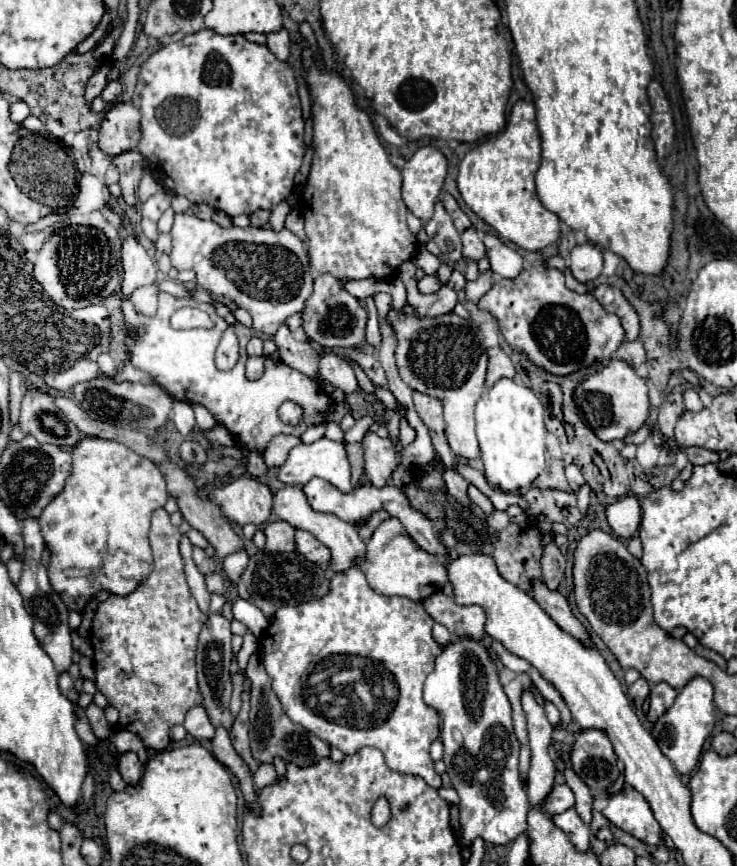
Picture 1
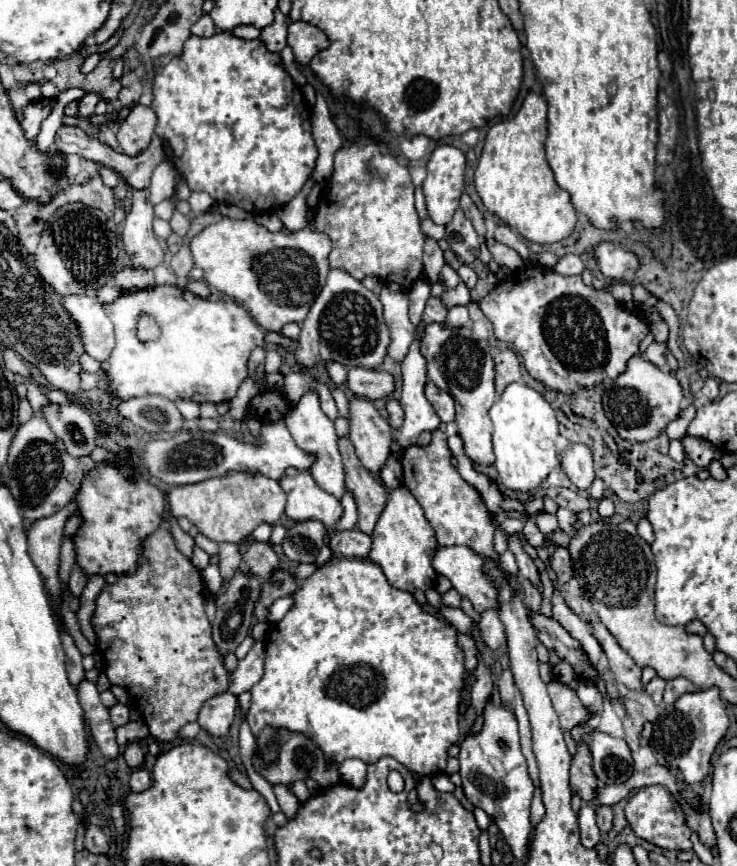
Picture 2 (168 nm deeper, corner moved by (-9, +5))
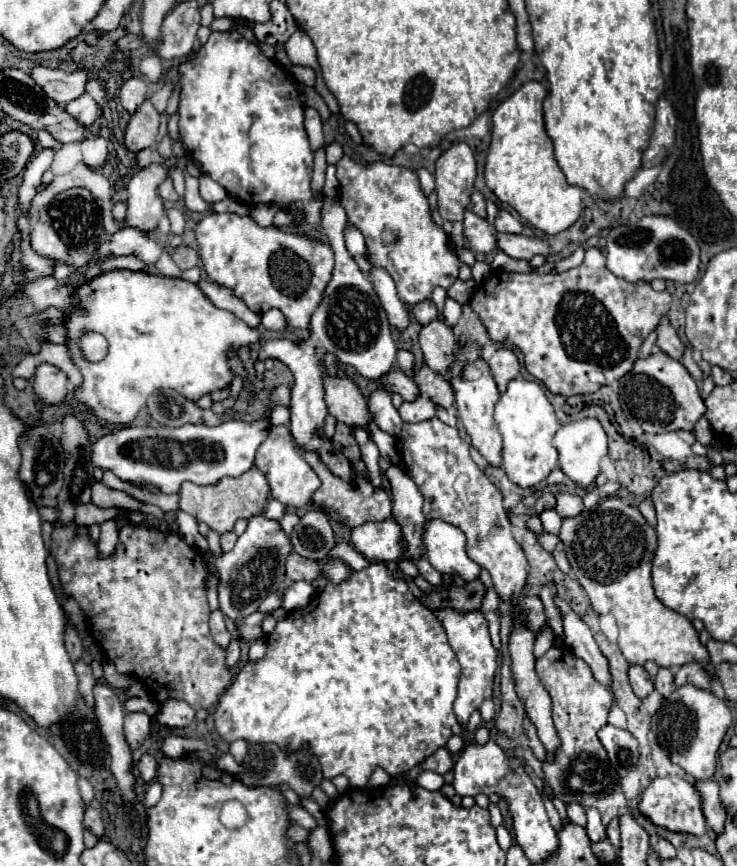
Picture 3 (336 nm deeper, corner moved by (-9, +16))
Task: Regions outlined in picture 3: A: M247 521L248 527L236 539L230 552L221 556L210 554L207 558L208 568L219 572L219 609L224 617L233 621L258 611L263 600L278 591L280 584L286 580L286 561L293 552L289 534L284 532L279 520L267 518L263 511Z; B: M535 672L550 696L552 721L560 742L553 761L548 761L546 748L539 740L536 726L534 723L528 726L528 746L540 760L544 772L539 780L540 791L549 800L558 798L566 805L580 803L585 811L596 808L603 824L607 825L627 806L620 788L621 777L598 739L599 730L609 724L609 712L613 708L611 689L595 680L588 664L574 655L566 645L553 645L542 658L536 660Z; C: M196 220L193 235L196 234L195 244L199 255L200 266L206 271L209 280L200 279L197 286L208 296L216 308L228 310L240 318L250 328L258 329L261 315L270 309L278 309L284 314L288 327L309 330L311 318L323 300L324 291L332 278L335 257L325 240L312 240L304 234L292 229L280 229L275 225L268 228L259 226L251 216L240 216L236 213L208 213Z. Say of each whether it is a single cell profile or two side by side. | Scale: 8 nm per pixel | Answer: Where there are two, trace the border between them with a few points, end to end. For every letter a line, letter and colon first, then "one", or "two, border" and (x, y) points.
A: one
B: one
C: two, border (208, 280), (226, 287), (250, 309), (260, 315)

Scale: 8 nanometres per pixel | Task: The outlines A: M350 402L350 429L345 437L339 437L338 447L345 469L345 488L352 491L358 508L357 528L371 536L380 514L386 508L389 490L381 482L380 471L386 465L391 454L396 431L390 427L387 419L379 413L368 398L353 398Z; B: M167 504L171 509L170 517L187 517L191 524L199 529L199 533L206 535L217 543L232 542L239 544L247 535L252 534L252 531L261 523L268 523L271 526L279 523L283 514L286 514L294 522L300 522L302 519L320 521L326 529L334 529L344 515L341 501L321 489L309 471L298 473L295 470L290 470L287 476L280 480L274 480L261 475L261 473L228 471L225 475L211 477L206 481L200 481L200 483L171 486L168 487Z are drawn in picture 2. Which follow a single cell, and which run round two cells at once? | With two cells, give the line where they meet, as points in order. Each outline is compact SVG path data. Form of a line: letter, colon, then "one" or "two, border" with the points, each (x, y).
A: two, border (346, 436), (350, 439), (359, 460), (372, 473), (377, 475)
B: two, border (279, 480), (279, 485), (286, 497), (285, 513)

